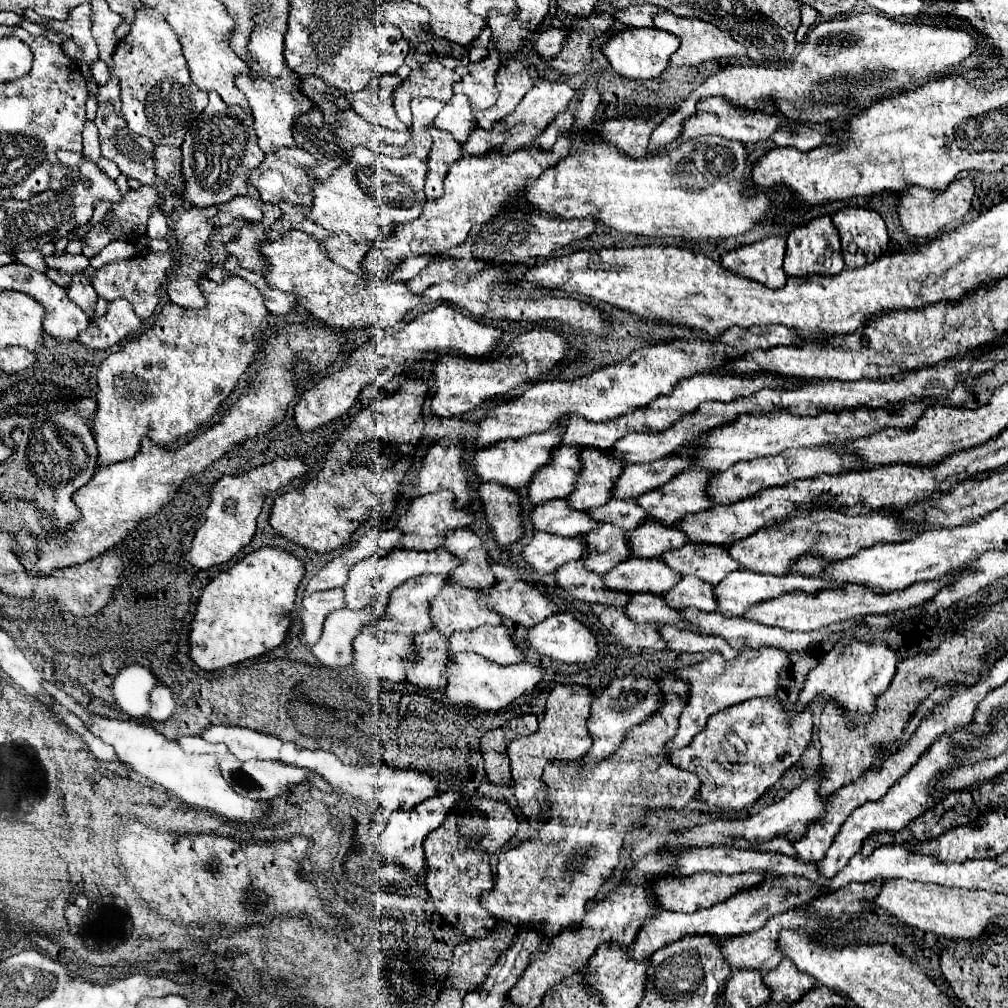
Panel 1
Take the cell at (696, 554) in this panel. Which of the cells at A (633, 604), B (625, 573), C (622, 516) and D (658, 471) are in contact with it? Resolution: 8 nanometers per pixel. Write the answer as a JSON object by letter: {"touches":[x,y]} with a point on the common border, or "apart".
{"A":"apart","B":{"touches":[670,567]},"C":"apart","D":"apart"}

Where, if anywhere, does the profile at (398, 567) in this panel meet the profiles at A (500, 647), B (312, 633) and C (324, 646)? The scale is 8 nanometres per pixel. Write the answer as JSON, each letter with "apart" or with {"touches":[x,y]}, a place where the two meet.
{"A":"apart","B":{"touches":[343,596]},"C":{"touches":[356,609]}}

